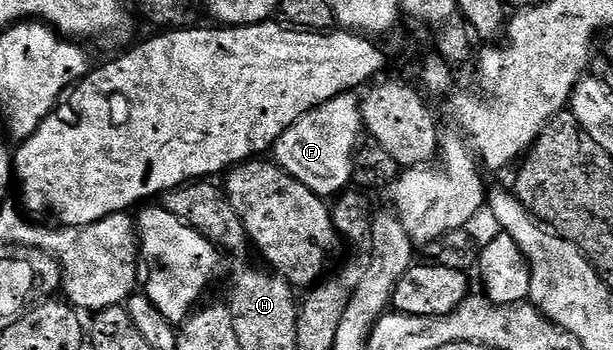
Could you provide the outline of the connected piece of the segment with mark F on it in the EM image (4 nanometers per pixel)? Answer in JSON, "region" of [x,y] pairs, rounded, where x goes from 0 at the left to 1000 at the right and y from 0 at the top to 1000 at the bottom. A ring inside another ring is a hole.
{"region":[[[561,263],[496,326],[478,360],[463,371],[445,417],[444,457],[515,557],[545,566],[573,534],[579,437],[587,423],[584,397],[589,389],[594,389],[594,363],[586,277],[577,263]]]}

